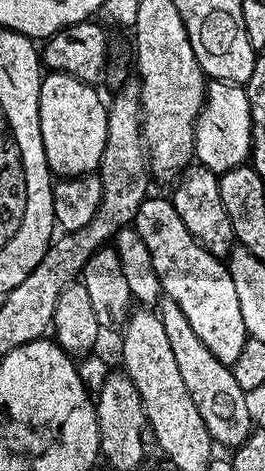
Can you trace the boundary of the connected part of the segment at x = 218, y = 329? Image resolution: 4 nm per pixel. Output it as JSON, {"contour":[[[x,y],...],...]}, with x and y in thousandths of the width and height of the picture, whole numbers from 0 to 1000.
{"contour":[[[555,416],[551,427],[528,431],[498,482],[558,522],[558,541],[574,541],[574,567],[589,567],[615,624],[645,628],[679,648],[770,737],[785,737],[830,771],[879,779],[932,713],[864,569],[725,507],[725,490],[709,490],[679,456],[664,456],[653,425],[581,416]]]}

